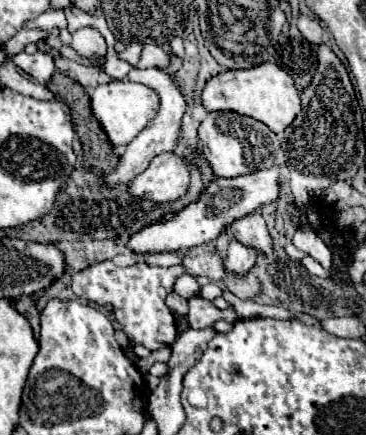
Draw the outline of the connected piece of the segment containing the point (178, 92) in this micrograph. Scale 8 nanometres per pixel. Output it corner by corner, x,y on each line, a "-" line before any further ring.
133,68
133,70
127,74
127,78
129,78
131,82
141,82
141,84
145,84
145,86
151,86
151,88
159,94
159,98
161,98
161,108
159,108
155,120
153,120
145,130
141,130
139,136
125,148
125,154
121,156
119,166
117,166
113,172
101,178
101,184
105,184
105,186
130,183
135,176
139,176
139,174
149,166
149,162
151,162
157,154
175,150
175,146
177,146
177,142
179,142
179,138
181,138
181,120
183,120
183,114
185,114
185,110
187,110
185,94
183,94
183,90
179,88
179,84
173,80
171,74
159,72
159,70
137,70
137,68

